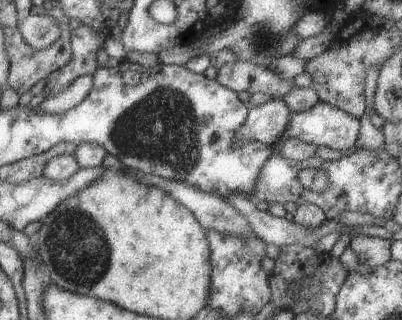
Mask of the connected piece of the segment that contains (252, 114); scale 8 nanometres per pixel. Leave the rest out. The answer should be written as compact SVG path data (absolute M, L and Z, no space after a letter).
M274 98L266 103L249 108L245 122L235 133L239 144L260 142L272 146L290 125L292 112L282 98Z

